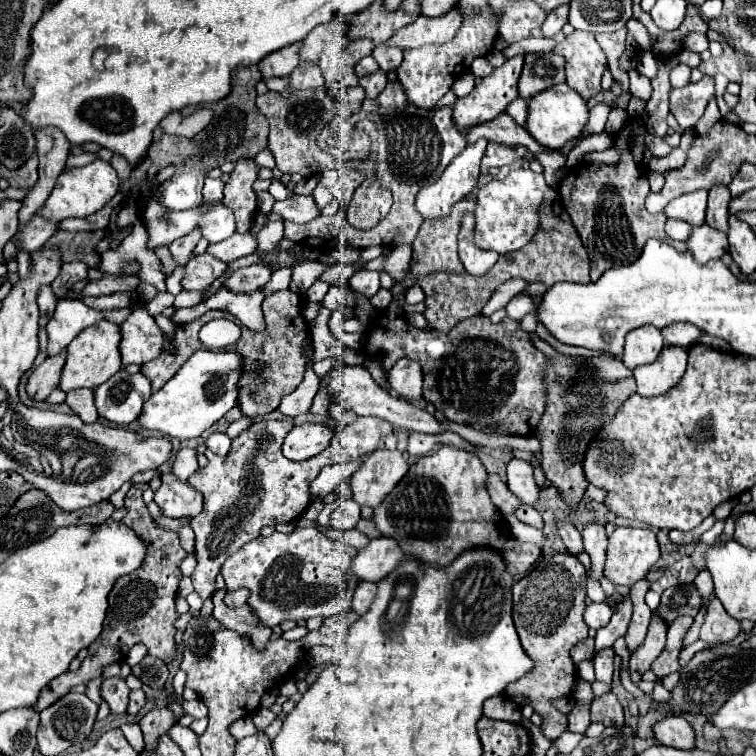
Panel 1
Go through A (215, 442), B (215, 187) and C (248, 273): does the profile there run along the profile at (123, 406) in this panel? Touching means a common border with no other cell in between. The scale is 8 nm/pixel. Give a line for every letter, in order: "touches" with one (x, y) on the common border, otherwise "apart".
A: apart
B: apart
C: apart

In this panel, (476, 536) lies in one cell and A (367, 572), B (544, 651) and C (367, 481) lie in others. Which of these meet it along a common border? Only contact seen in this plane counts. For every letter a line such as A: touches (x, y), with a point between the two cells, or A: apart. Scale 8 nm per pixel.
A: touches (398, 545)
B: touches (531, 568)
C: touches (393, 488)

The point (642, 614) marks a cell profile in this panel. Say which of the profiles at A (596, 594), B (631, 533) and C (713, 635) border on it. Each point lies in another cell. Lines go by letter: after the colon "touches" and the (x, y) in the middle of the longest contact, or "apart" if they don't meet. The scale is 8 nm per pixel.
A: apart
B: touches (638, 581)
C: apart

